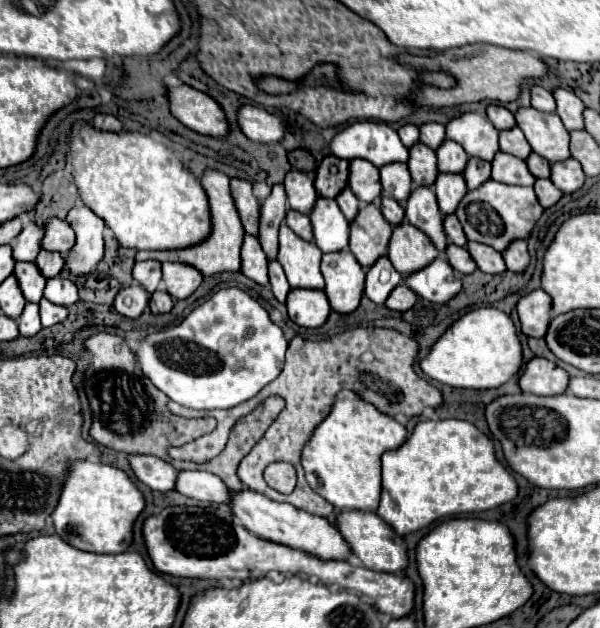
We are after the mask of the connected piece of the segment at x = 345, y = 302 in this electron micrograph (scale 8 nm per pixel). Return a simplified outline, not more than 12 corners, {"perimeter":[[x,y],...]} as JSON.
{"perimeter":[[350,250],[322,254],[332,310],[352,312],[364,268]]}

